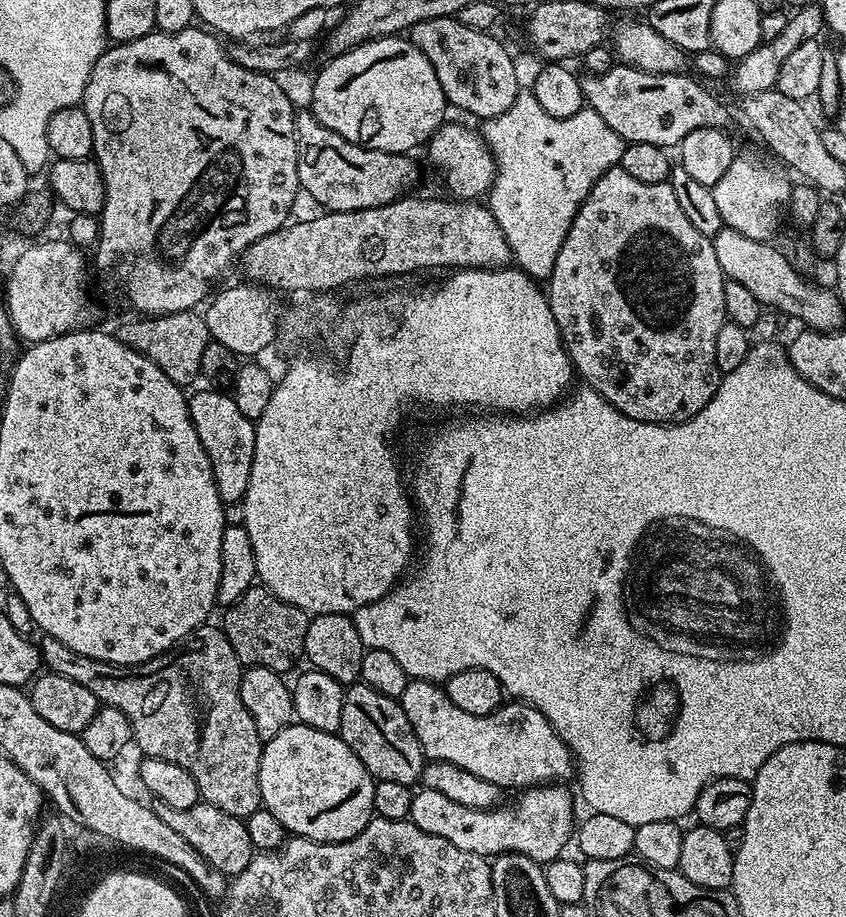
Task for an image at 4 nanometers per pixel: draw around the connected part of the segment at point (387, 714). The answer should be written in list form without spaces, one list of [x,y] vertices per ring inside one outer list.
[[[357,682],[345,687],[338,735],[358,754],[362,766],[376,780],[412,786],[423,777],[426,757],[414,734],[414,726],[410,726],[410,718],[406,718],[399,700],[378,694],[368,684]]]

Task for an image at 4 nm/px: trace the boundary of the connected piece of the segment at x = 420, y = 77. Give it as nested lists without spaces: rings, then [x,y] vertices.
[[[397,34],[383,36],[377,40],[365,40],[364,43],[359,44],[356,48],[351,48],[348,52],[343,52],[340,56],[332,56],[329,61],[329,64],[317,74],[316,81],[312,84],[310,111],[313,116],[318,118],[318,122],[322,126],[334,130],[334,134],[342,134],[342,138],[346,138],[363,148],[408,154],[413,151],[411,148],[416,148],[419,144],[420,147],[427,145],[428,141],[439,130],[440,125],[445,123],[444,108],[446,109],[446,101],[442,90],[442,82],[438,82],[438,74],[434,74],[434,66],[430,66],[430,62],[426,62],[426,54],[422,54],[422,50],[418,50],[418,46],[414,46],[403,35]]]

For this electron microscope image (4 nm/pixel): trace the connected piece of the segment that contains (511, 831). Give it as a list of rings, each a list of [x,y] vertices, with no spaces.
[[[560,782],[541,784],[535,788],[526,788],[519,793],[513,808],[497,806],[487,810],[482,808],[458,808],[450,798],[438,796],[434,790],[421,787],[413,795],[410,806],[410,819],[418,830],[426,830],[426,834],[434,834],[438,838],[446,838],[446,842],[454,842],[458,850],[470,850],[470,854],[478,854],[485,858],[495,858],[505,852],[517,852],[530,858],[536,864],[545,866],[562,856],[563,850],[574,836],[574,820],[572,824],[572,796]]]

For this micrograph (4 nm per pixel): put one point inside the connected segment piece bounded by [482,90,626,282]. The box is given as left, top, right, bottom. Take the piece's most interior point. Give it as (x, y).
(545, 167)

